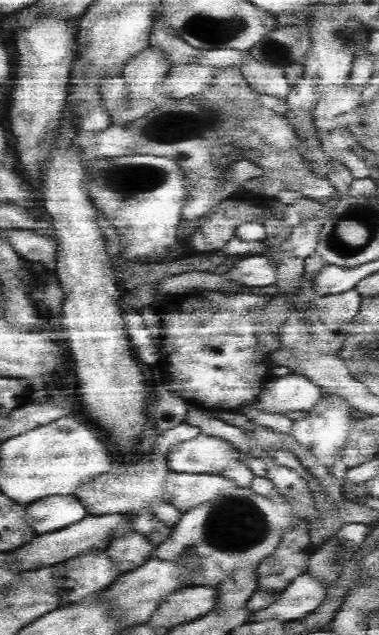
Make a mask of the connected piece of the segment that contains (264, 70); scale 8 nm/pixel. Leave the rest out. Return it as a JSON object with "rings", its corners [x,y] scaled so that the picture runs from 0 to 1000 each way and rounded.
{"rings":[[[654,90],[644,102],[633,106],[633,112],[654,132],[686,146],[707,146],[728,153],[755,153],[765,146],[755,117],[734,102],[704,101]]]}

